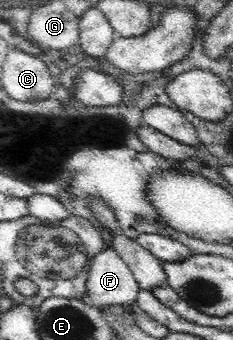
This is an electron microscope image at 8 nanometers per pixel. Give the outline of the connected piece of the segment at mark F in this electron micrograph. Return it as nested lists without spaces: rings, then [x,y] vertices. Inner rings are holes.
[[[112,246],[99,252],[88,264],[86,300],[95,307],[135,304],[141,291],[135,276]]]

